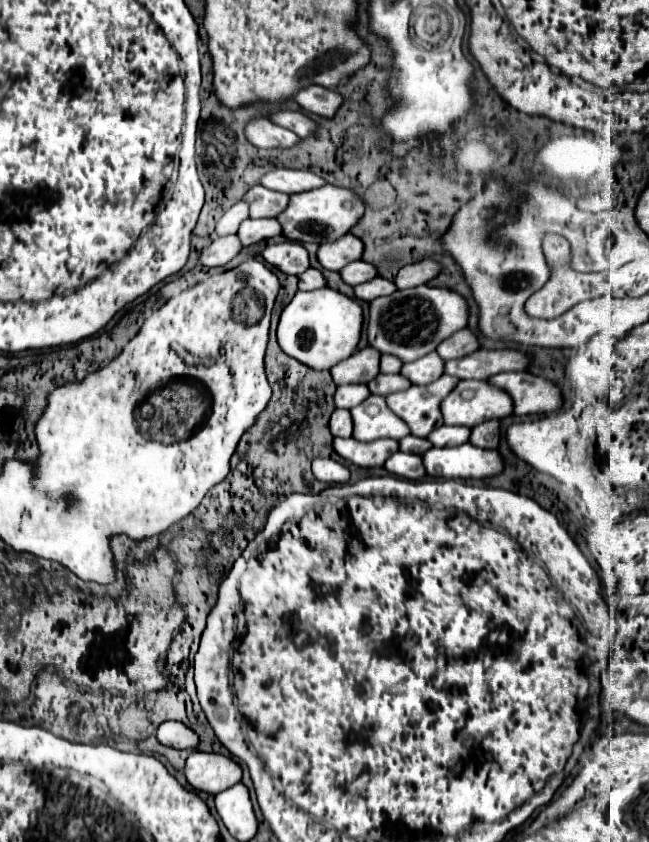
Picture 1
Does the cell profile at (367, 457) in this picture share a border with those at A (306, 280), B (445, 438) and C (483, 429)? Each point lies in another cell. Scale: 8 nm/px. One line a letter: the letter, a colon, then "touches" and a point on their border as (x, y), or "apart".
A: apart
B: apart
C: apart

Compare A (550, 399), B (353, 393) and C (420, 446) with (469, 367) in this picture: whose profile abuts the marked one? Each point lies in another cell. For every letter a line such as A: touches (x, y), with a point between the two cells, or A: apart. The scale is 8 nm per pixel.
A: touches (505, 371)
B: apart
C: apart

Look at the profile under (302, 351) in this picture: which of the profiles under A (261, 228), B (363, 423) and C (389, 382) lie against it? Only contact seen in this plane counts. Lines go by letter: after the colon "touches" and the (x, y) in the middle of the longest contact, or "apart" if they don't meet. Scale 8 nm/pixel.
A: apart
B: apart
C: apart

